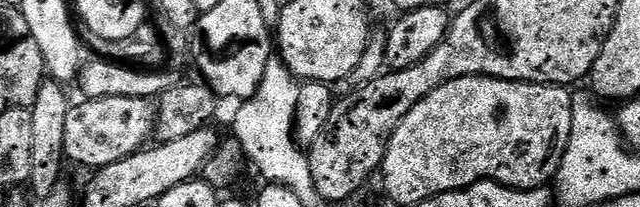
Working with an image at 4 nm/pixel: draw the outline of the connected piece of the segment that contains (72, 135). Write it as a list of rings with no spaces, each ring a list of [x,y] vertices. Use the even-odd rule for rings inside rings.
[[[135,97],[85,99],[78,107],[77,104],[70,106],[67,113],[63,138],[64,158],[70,164],[78,163],[90,169],[106,167],[142,150],[150,142],[154,131],[155,107],[150,100]]]

